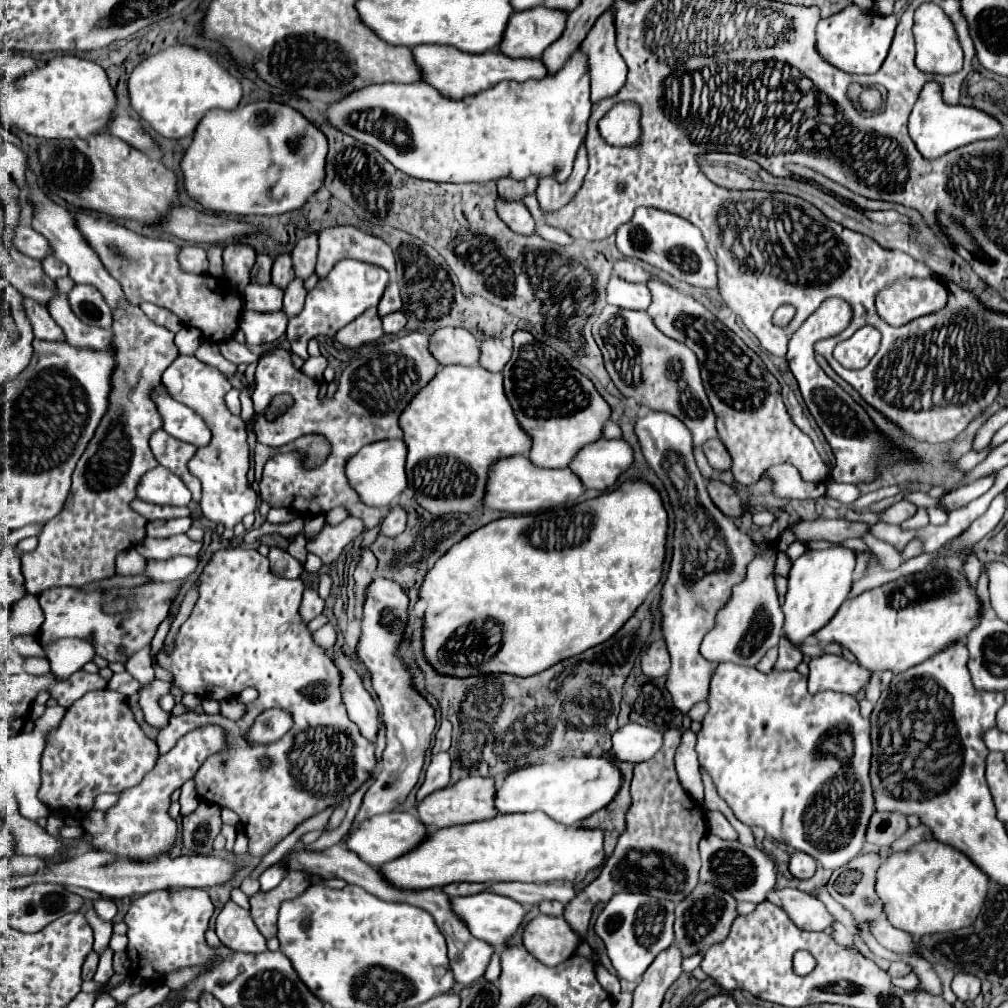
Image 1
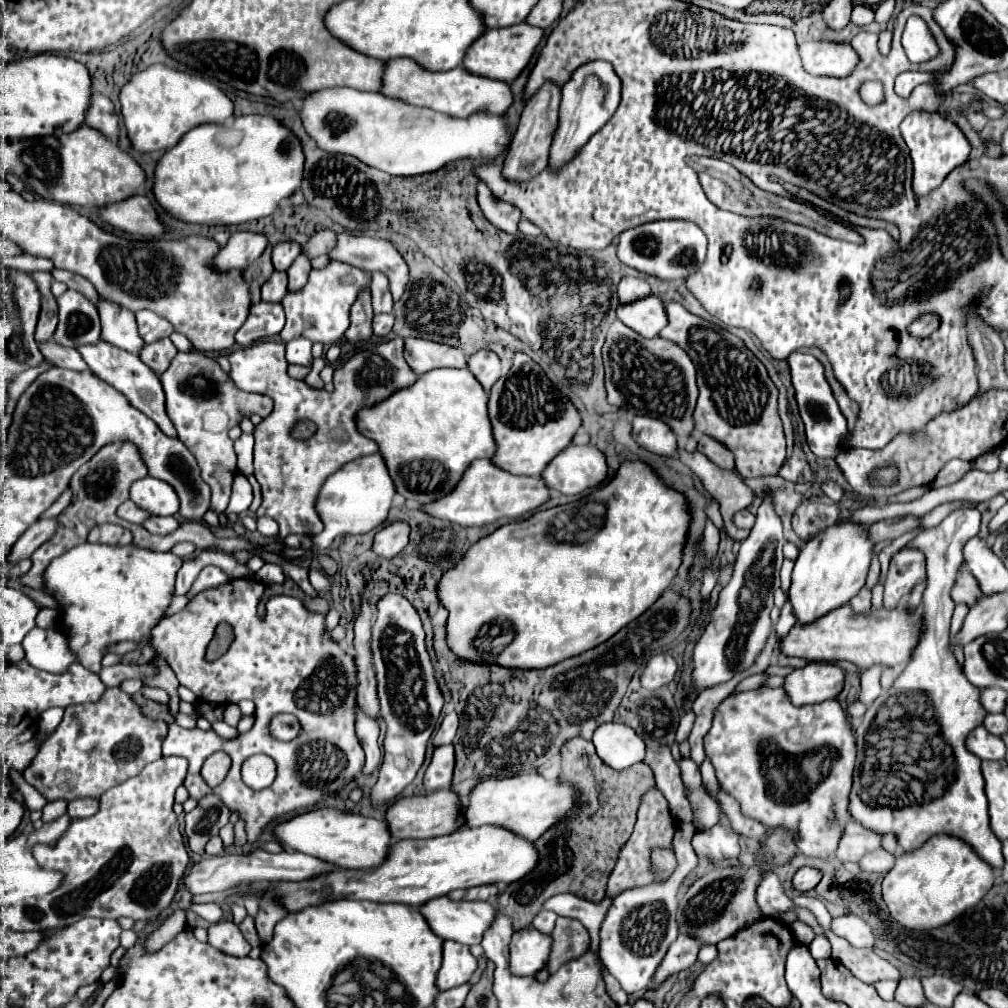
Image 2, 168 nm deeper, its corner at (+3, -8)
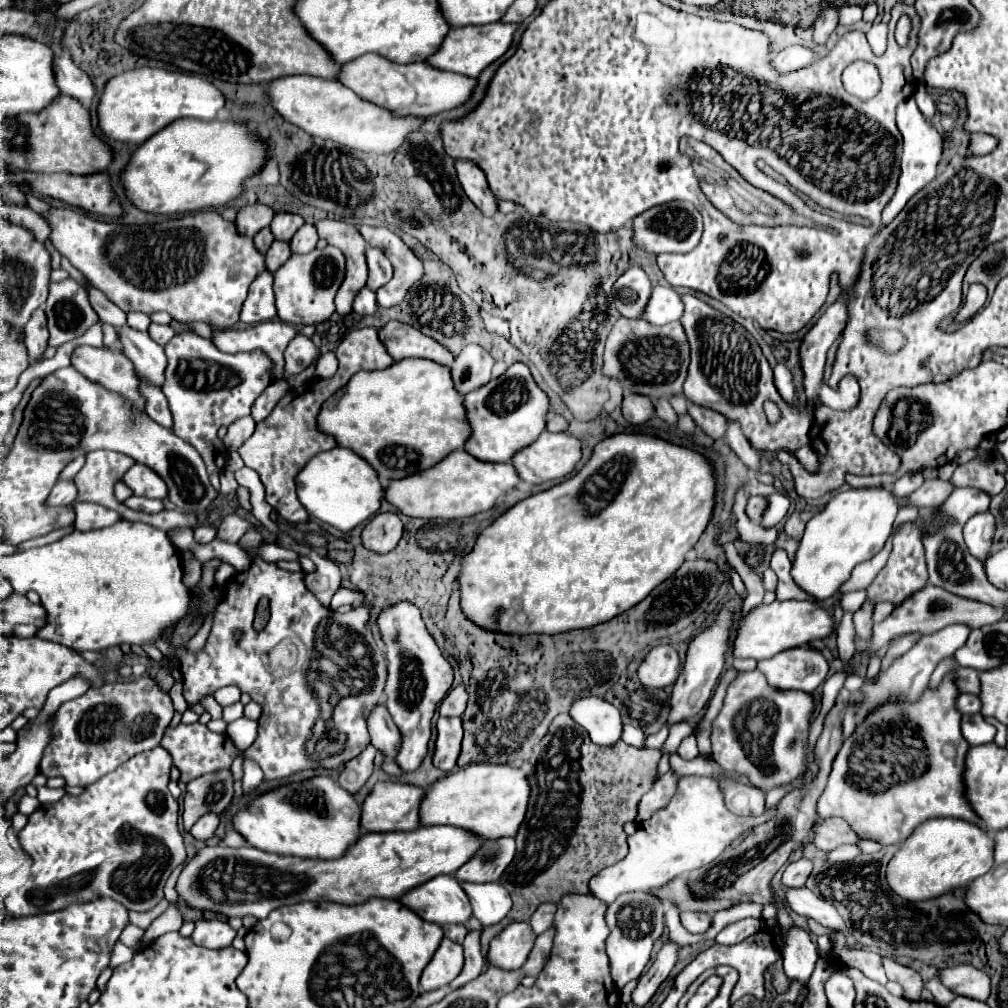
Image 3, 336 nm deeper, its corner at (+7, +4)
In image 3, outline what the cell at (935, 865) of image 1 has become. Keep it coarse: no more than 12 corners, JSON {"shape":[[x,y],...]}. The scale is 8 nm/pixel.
{"shape":[[928,819],[886,867],[890,889],[926,901],[994,865],[994,839]]}

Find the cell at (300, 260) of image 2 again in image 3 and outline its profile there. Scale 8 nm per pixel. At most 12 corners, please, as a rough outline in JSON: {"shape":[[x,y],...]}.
{"shape":[[302,225],[292,237],[294,255],[310,253],[318,233],[314,225]]}

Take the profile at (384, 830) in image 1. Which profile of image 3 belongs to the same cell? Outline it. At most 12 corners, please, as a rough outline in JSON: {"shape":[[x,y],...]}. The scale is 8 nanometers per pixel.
{"shape":[[330,777],[254,797],[234,829],[260,851],[336,859],[362,807]]}

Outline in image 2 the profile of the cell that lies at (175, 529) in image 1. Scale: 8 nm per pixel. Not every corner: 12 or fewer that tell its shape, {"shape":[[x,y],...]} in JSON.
{"shape":[[148,517],[144,529],[156,535],[176,531],[176,517]]}

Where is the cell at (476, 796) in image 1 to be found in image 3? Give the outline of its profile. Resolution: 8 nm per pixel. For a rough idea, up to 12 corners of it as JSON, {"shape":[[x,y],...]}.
{"shape":[[376,783],[362,805],[366,831],[420,827],[426,791]]}

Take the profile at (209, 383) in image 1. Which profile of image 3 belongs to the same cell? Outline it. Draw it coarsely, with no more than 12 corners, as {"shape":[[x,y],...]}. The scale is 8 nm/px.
{"shape":[[190,331],[164,347],[172,431],[210,475],[222,425],[272,383],[262,351],[222,353]]}

